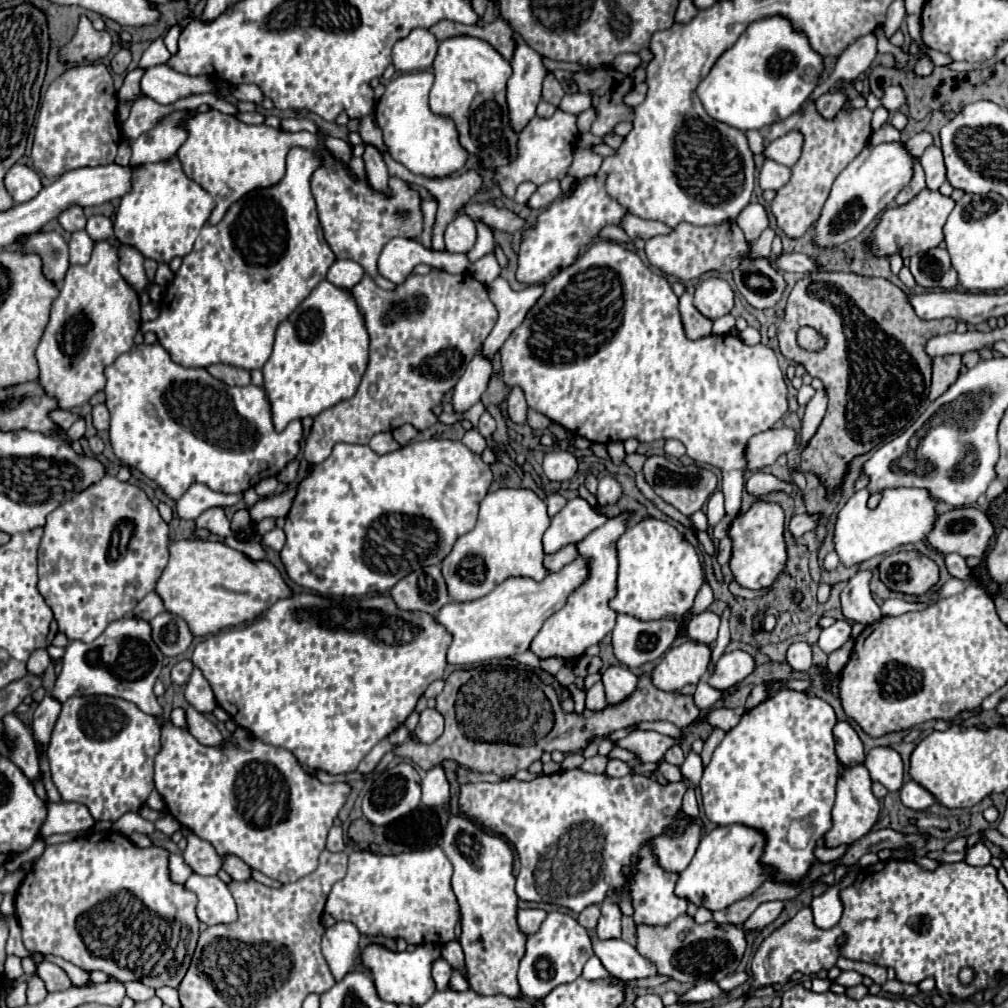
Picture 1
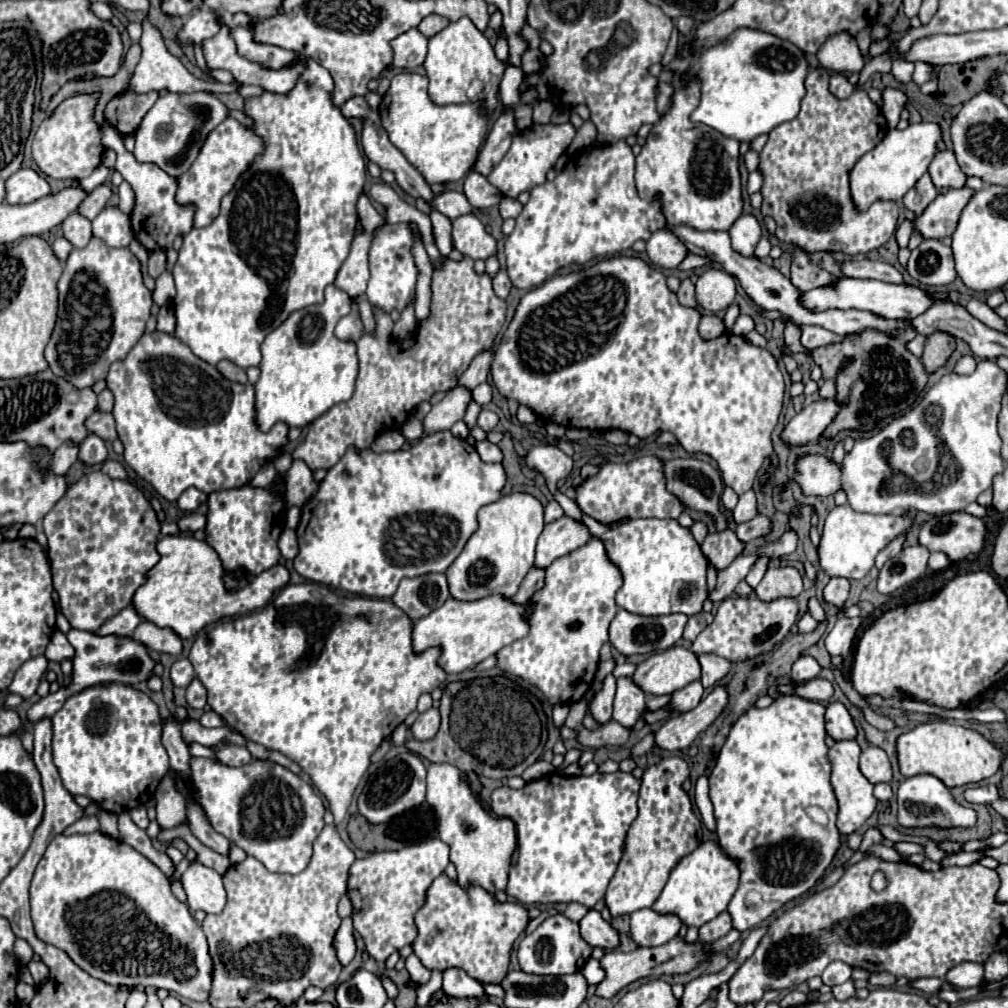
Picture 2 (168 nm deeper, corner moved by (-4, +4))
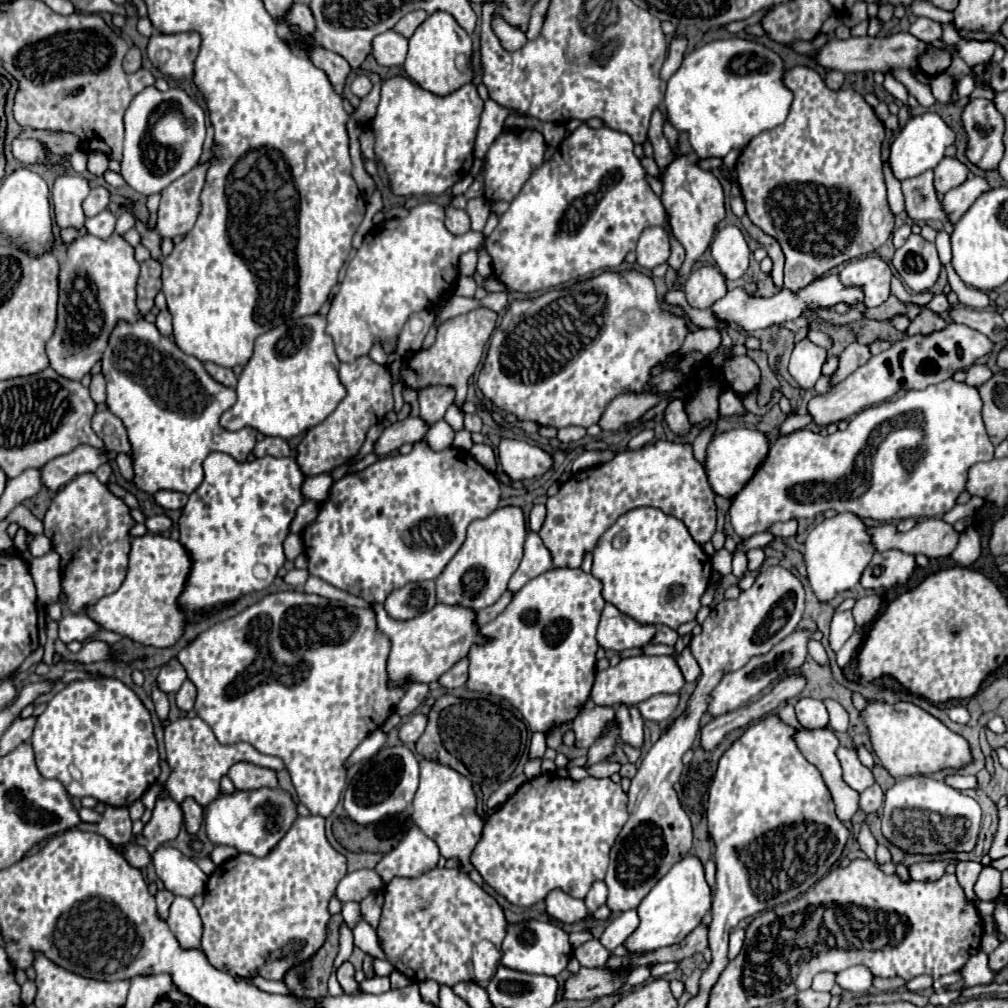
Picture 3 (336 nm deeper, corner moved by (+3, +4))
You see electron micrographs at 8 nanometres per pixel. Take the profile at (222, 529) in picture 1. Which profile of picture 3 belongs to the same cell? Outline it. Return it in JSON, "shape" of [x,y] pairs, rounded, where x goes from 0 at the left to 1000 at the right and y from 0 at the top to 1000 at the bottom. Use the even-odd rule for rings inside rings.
{"shape":[[[153,511],[145,515],[145,523],[149,529],[163,529],[167,525],[171,525],[171,515],[165,511]]]}

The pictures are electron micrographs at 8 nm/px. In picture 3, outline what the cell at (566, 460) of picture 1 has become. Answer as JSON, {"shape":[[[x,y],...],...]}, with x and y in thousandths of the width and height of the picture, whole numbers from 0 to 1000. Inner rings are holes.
{"shape":[[[498,436],[494,441],[494,457],[500,469],[508,477],[538,473],[550,461],[546,449],[538,447],[532,441],[514,436]]]}

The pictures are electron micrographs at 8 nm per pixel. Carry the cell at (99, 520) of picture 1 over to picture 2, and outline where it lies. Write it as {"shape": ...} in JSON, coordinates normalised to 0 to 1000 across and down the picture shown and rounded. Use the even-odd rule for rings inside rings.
{"shape":[[[100,467],[84,469],[66,489],[55,499],[51,509],[43,517],[43,525],[49,537],[49,553],[53,557],[53,582],[59,590],[63,610],[72,624],[94,626],[106,612],[118,608],[130,600],[130,588],[144,576],[146,564],[158,557],[154,541],[158,537],[158,517],[144,491],[128,477],[110,475]]]}

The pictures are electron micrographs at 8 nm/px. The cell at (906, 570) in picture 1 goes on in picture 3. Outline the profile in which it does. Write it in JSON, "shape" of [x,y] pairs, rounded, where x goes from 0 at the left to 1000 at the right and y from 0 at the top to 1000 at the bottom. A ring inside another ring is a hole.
{"shape":[[[881,545],[877,549],[867,549],[865,557],[855,568],[857,584],[881,584],[899,578],[909,563],[909,555],[903,549],[893,549],[891,545]]]}

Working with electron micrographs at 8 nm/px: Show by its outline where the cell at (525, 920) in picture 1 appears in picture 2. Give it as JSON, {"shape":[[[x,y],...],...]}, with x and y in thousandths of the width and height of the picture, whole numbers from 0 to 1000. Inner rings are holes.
{"shape":[[[441,866],[436,868],[428,880],[424,882],[422,888],[422,896],[420,900],[412,906],[412,920],[414,920],[414,930],[410,932],[408,939],[410,945],[416,949],[416,953],[426,961],[426,963],[441,963],[441,961],[459,961],[465,969],[477,973],[477,975],[485,975],[485,959],[487,959],[487,951],[489,947],[503,947],[507,951],[507,939],[513,934],[513,930],[521,924],[525,916],[525,908],[523,902],[515,896],[495,896],[491,892],[491,888],[483,886],[481,882],[477,882],[475,878],[463,878],[457,880],[453,874],[447,874]]]}

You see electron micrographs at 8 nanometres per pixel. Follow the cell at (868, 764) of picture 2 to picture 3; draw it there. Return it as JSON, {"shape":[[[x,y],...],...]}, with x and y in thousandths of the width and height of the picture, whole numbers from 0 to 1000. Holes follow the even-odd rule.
{"shape":[[[831,741],[829,745],[833,757],[835,757],[835,763],[837,763],[837,775],[849,783],[849,785],[857,785],[859,781],[867,779],[869,773],[867,773],[867,767],[865,763],[861,763],[859,759],[853,757],[851,749],[847,743],[839,743],[839,741]]]}

